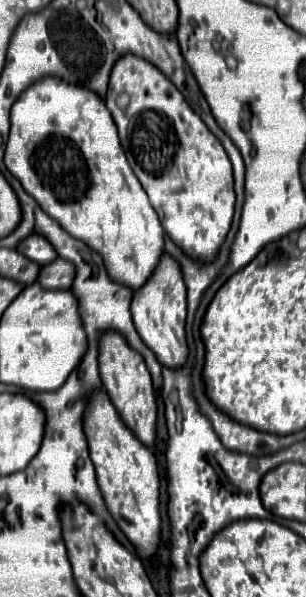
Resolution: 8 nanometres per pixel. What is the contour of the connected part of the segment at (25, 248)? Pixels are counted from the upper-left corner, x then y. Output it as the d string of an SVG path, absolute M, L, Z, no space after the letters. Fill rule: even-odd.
M32 234L26 240L22 240L16 250L20 254L24 254L26 258L42 264L42 266L44 264L50 264L52 260L58 258L58 254L54 252L54 246L44 236L38 236L38 234Z

